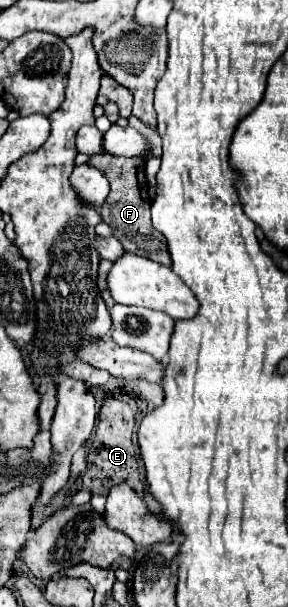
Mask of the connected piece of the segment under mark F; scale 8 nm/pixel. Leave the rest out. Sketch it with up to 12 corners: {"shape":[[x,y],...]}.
{"shape":[[90,157],[110,181],[100,209],[112,235],[170,267],[150,223],[148,157]]}

